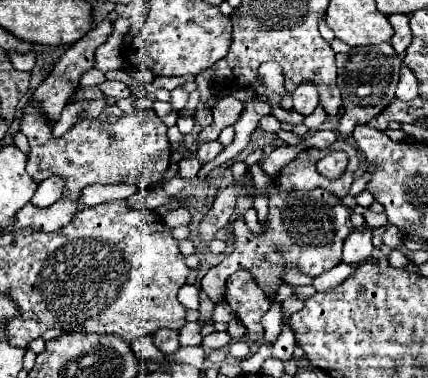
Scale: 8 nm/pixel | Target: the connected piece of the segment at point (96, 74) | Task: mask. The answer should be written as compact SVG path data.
M96 68L85 72L80 79L80 86L97 86L105 81L105 75Z

